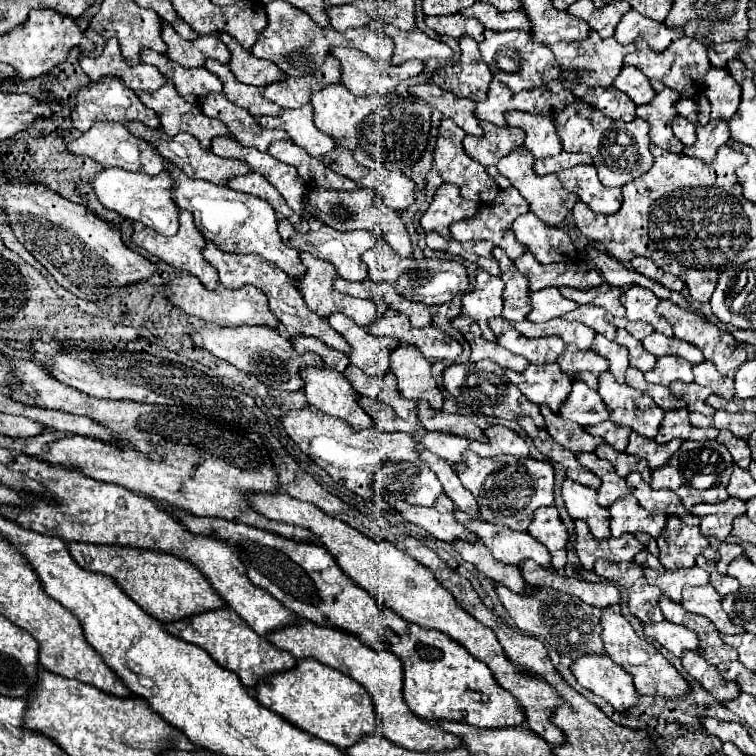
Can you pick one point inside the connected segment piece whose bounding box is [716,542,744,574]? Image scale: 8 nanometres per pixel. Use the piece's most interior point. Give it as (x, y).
(728, 552)

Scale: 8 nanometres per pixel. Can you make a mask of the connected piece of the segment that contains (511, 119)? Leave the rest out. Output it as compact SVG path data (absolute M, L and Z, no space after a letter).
M508 112L508 126L516 126L526 132L524 146L536 158L548 158L562 152L562 144L552 118L532 116L528 112Z

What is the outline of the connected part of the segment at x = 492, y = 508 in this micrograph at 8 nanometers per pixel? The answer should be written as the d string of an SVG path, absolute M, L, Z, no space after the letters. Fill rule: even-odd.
M468 450L464 456L464 468L456 468L464 488L468 488L480 504L480 520L490 524L502 524L512 530L528 530L534 510L554 504L554 466L548 460L496 456L480 458Z

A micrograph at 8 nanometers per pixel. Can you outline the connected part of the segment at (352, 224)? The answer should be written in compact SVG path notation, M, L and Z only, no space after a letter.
M310 188L306 192L308 208L314 212L326 226L332 226L336 230L370 230L376 234L382 234L392 250L398 256L412 256L412 246L410 246L410 234L406 226L400 220L400 214L392 208L388 208L380 196L376 196L374 190L370 188L360 188L356 192L336 192L336 190L324 190L324 188Z

